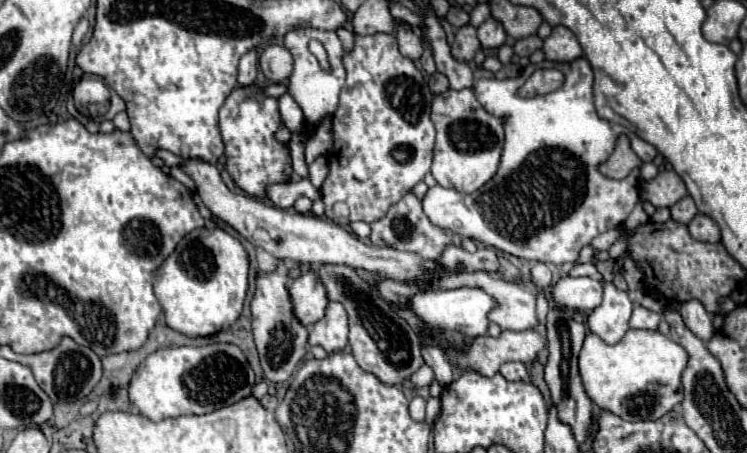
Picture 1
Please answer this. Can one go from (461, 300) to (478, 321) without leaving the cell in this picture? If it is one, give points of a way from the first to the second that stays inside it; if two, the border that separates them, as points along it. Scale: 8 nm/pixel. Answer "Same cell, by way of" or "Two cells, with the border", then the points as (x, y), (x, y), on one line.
Same cell, by way of (467, 313)

